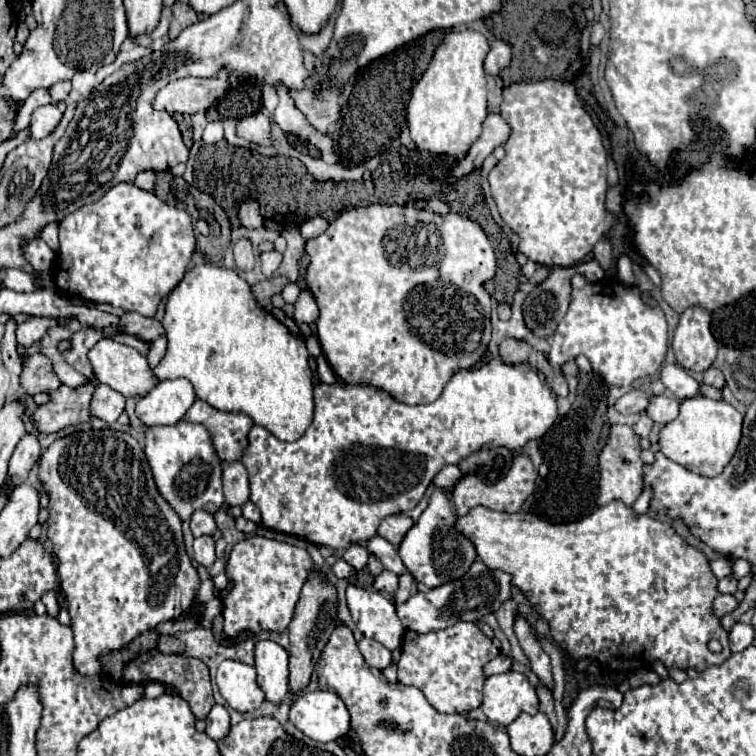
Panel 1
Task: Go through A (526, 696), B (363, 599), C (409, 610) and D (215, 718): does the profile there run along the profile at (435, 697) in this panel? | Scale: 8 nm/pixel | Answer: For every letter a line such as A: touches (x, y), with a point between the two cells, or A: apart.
A: touches (482, 691)
B: touches (402, 638)
C: touches (440, 629)
D: apart

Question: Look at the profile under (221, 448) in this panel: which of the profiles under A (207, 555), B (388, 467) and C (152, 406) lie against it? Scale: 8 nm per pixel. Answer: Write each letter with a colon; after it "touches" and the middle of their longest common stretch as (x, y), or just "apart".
A: apart
B: touches (247, 442)
C: touches (188, 408)

